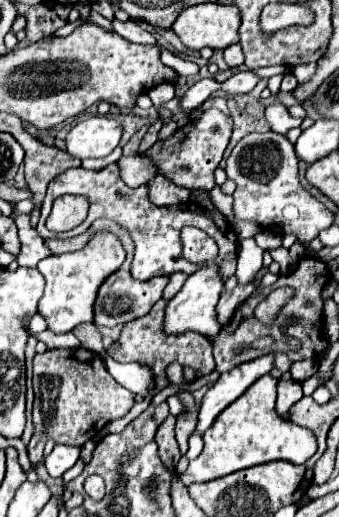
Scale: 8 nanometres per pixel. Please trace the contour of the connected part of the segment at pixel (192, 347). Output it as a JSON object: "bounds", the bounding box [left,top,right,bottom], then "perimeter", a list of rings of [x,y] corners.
{"bounds":[111,298,215,398],"perimeter":[[[161,298],[161,300],[151,308],[151,312],[149,312],[147,316],[127,322],[127,324],[123,326],[123,330],[121,330],[117,348],[111,350],[111,358],[117,360],[117,362],[139,362],[139,364],[149,366],[149,370],[151,370],[151,374],[153,374],[153,378],[155,378],[155,391],[149,398],[152,398],[155,394],[160,392],[160,380],[161,388],[167,386],[167,380],[165,380],[165,366],[171,364],[171,362],[179,362],[179,364],[191,366],[191,368],[195,368],[201,376],[203,376],[203,374],[211,374],[211,372],[215,370],[215,361],[213,354],[211,354],[211,340],[209,340],[209,338],[206,339],[205,336],[201,336],[201,334],[197,334],[197,332],[185,332],[185,334],[165,334],[165,332],[163,332],[163,324],[165,324],[165,322],[163,322],[163,318],[165,318],[165,306],[167,306],[167,300]]]}

